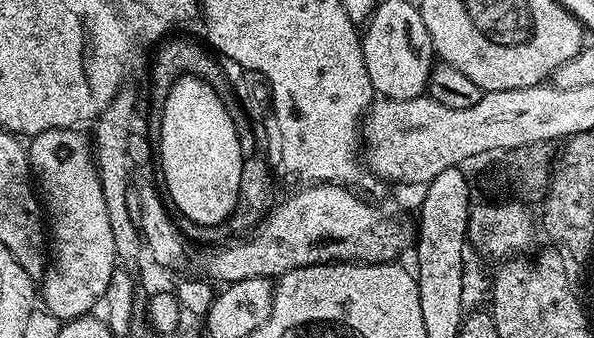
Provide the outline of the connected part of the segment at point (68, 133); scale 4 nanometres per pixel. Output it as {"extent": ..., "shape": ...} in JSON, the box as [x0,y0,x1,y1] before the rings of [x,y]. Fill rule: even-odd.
{"extent":[27,127,119,321],"shape":[[[77,127],[47,129],[32,136],[27,143],[29,166],[35,172],[39,184],[39,199],[47,216],[47,235],[51,240],[51,258],[39,283],[39,299],[42,304],[45,302],[46,309],[57,321],[68,321],[90,314],[95,301],[106,293],[113,271],[119,267],[95,155],[90,140],[85,140],[81,131],[84,130]]]}

